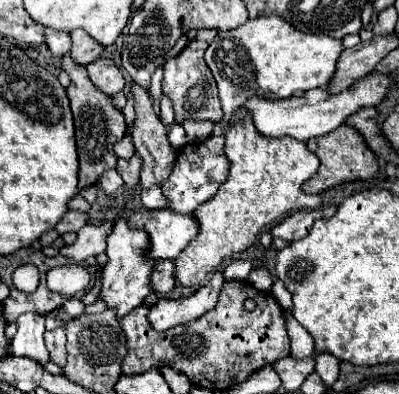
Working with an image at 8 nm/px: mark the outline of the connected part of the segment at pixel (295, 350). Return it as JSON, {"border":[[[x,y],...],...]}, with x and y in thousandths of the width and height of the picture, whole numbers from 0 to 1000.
{"border":[[[714,787],[714,817],[719,817],[719,845],[727,858],[729,901],[742,911],[777,906],[789,888],[784,853],[729,802],[729,787]]]}

